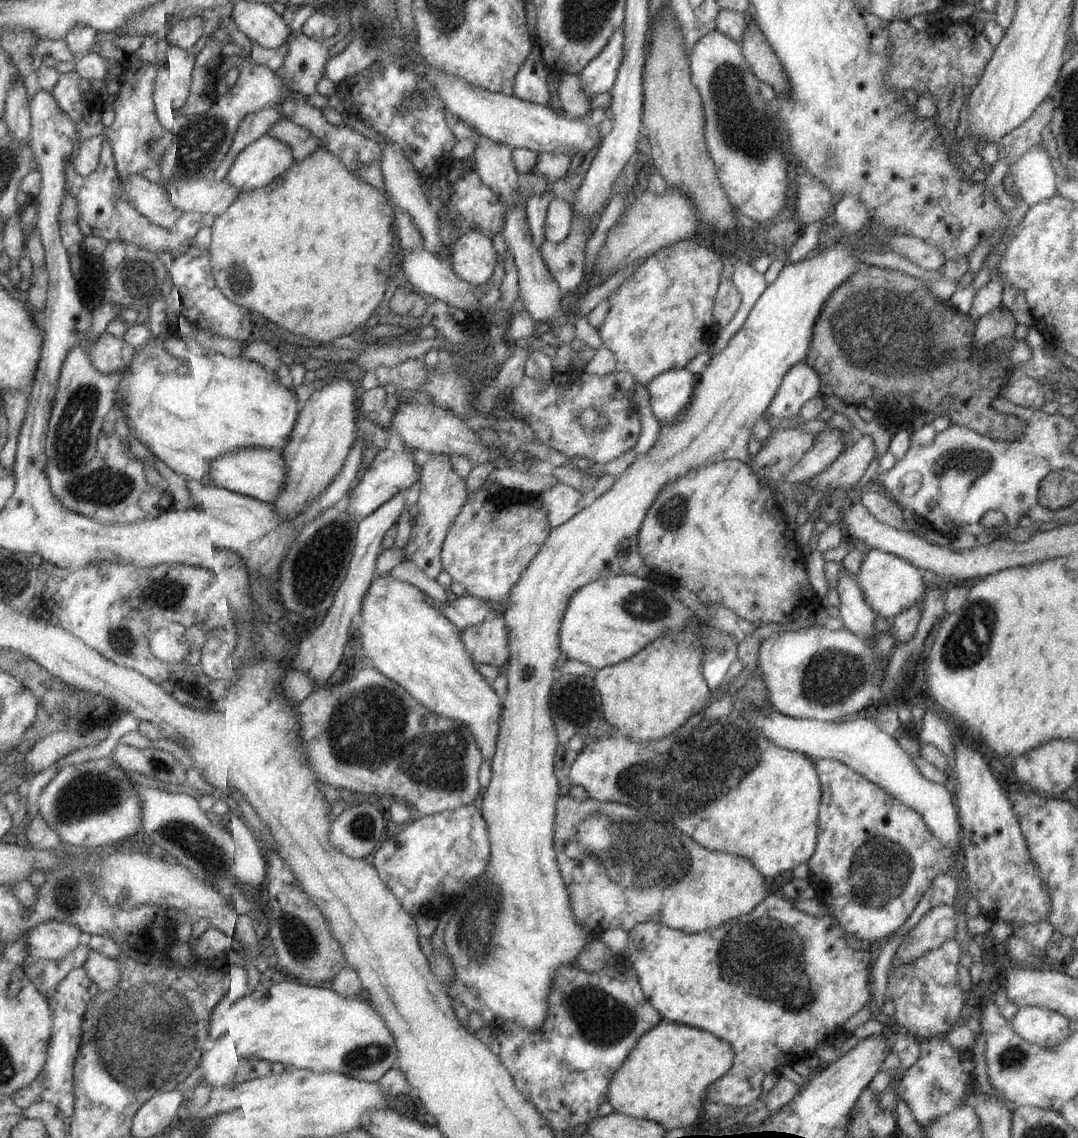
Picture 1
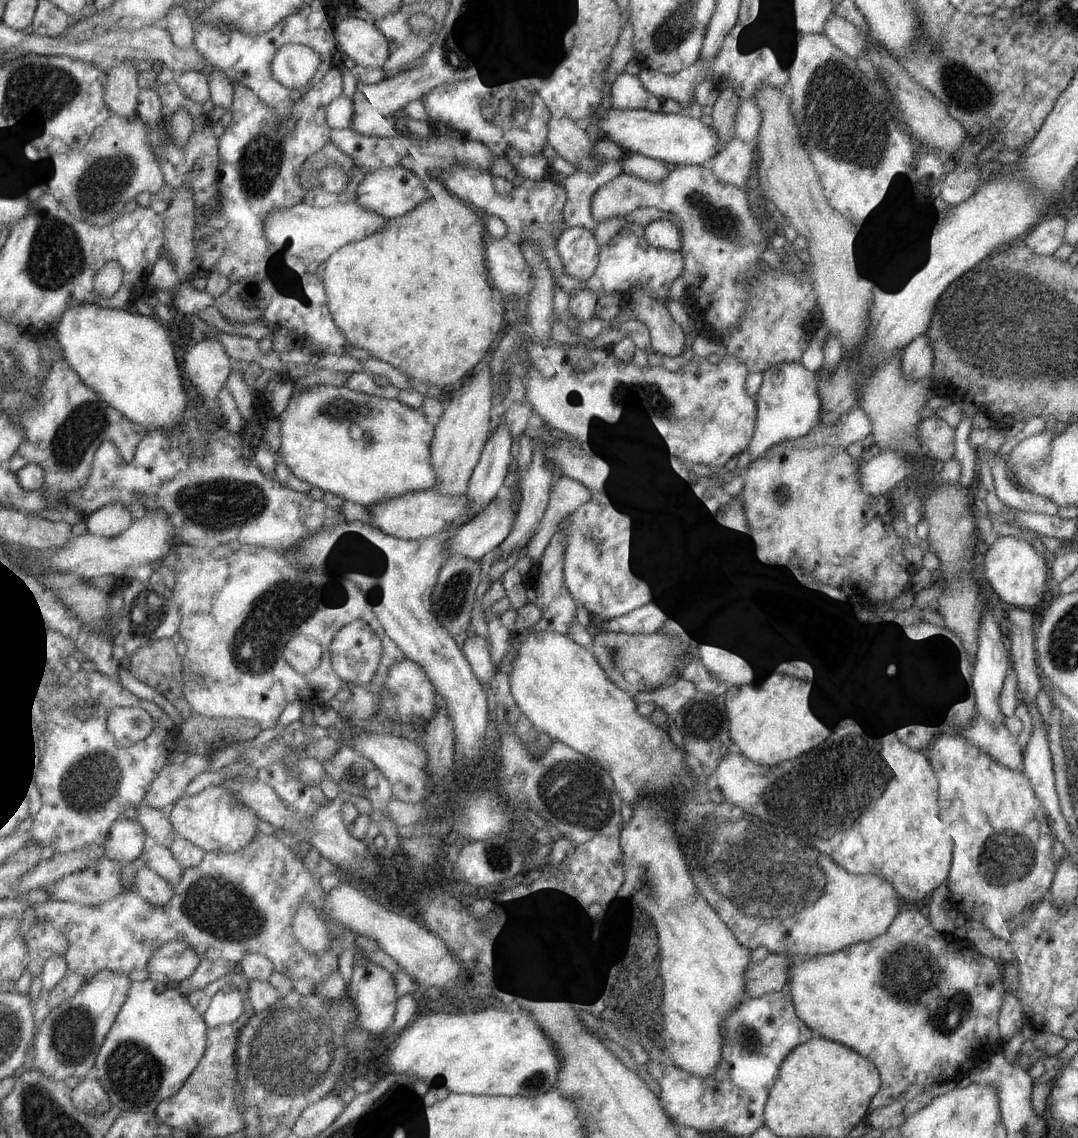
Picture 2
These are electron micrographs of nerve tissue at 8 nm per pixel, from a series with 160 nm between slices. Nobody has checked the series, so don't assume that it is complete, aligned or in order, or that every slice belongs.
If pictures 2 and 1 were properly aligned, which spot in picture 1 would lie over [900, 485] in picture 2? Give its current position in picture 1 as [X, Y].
[786, 493]

